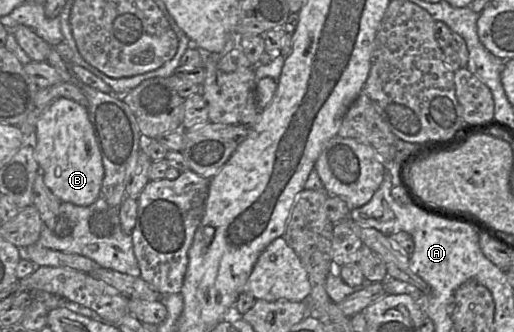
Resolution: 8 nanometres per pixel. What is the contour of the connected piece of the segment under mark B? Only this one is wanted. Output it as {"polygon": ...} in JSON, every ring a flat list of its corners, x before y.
{"polygon":[[59,98,45,108,36,124,34,156,45,185,62,202,89,206,101,196,104,166,86,107]]}

